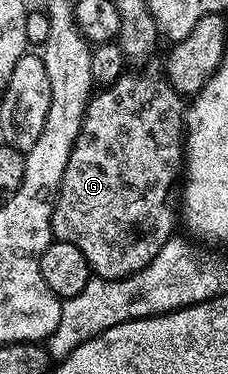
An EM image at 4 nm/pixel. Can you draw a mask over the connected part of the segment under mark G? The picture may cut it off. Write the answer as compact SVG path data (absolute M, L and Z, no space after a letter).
M123 75L114 85L104 86L90 97L77 142L71 151L71 159L67 159L67 171L63 171L63 179L57 189L57 200L53 202L54 238L67 243L75 243L75 247L79 247L79 251L83 251L90 270L98 278L106 281L118 281L120 277L130 277L133 273L138 273L143 267L147 267L147 263L151 263L151 259L155 259L155 255L159 255L161 248L168 243L170 237L174 236L175 209L174 206L173 209L169 206L169 192L173 189L173 169L180 170L183 165L182 98L170 87L168 80L148 81L145 77L129 76Z

